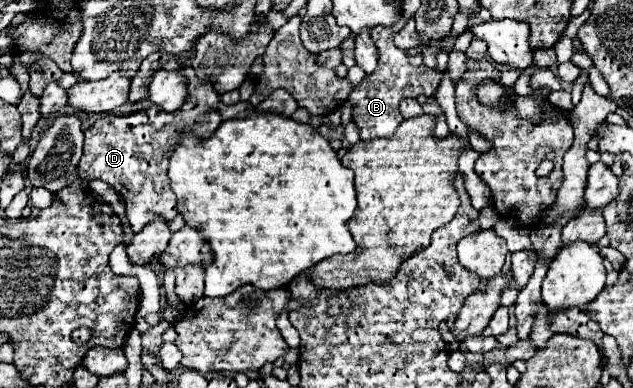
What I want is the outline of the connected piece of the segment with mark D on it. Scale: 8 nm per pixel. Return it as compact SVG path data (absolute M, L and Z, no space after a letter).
M192 66L180 68L180 74L182 72L184 78L188 78L188 96L180 110L168 114L160 108L148 108L124 116L106 114L84 132L84 154L78 162L78 176L88 180L100 178L112 184L126 204L130 228L134 232L142 230L152 218L162 216L164 220L172 220L176 216L176 194L170 190L166 172L178 134L188 128L198 138L208 138L222 122L222 116L216 110L220 96L214 86L200 82Z

